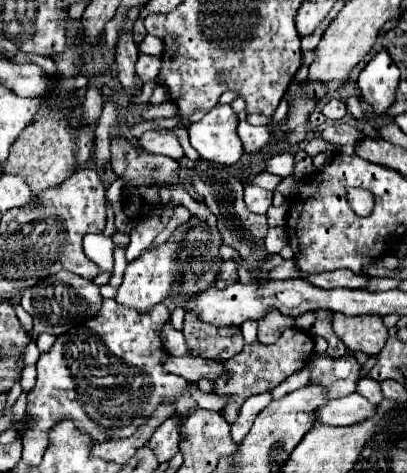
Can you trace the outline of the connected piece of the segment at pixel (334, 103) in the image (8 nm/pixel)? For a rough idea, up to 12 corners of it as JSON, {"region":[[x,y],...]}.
{"region":[[329,100],[323,106],[323,116],[341,120],[347,108],[341,100]]}

